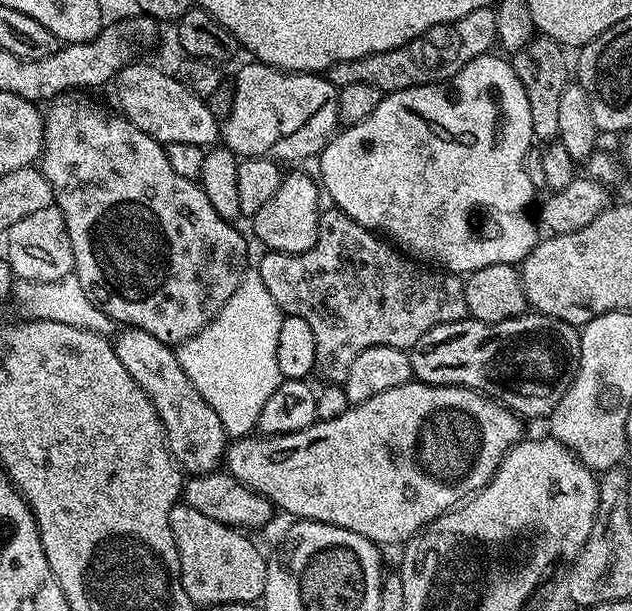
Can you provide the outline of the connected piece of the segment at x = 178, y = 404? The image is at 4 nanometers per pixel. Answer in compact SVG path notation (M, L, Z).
M125 327L120 331L121 334L118 332L112 338L113 350L119 355L119 363L123 363L131 379L143 387L161 416L169 454L186 474L214 472L227 452L227 434L219 415L211 411L207 399L203 399L203 395L195 391L195 383L187 379L187 371L183 371L174 346L165 345L142 329Z

